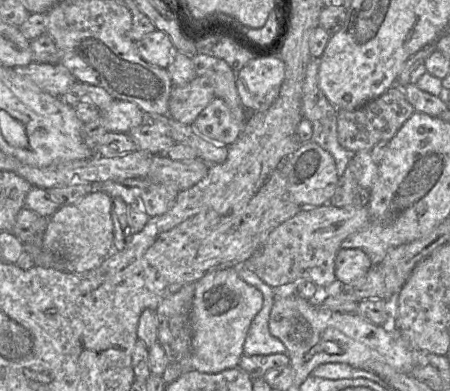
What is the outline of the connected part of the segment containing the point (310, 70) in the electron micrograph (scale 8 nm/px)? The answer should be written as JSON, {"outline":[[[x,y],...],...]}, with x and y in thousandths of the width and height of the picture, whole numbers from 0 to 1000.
{"outline":[[[709,151],[687,159],[678,187],[678,207],[671,238],[671,299],[684,304],[696,322],[693,361],[729,386],[744,409],[751,453],[758,453],[780,412],[780,394],[751,358],[749,338],[749,276],[727,253],[707,215]]]}

